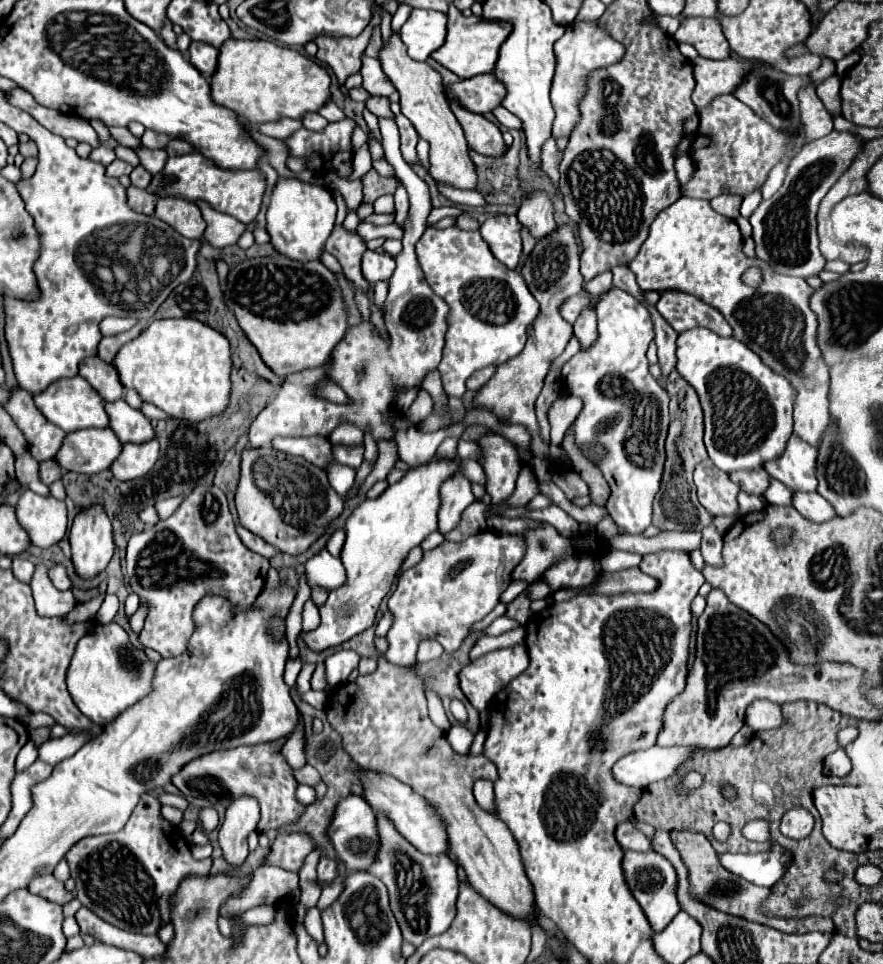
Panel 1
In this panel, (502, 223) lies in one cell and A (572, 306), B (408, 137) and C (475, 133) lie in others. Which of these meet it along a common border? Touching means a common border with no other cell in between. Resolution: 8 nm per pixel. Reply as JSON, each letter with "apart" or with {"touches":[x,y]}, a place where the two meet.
{"A":"apart","B":"apart","C":"apart"}

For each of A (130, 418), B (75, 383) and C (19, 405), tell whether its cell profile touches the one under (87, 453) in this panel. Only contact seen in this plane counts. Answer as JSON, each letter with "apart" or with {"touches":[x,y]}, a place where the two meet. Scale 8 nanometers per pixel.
{"A":{"touches":[116,435]},"B":{"touches":[87,428]},"C":{"touches":[61,443]}}

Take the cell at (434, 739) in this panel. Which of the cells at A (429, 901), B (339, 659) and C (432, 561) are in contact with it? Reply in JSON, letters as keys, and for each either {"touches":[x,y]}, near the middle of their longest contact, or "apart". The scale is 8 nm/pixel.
{"A":{"touches":[452,858]},"B":{"touches":[337,687]},"C":{"touches":[391,661]}}

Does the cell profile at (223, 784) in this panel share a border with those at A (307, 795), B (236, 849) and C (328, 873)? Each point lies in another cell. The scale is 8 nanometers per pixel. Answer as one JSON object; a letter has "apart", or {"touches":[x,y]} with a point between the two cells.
{"A":{"touches":[297,799]},"B":{"touches":[257,802]},"C":"apart"}

